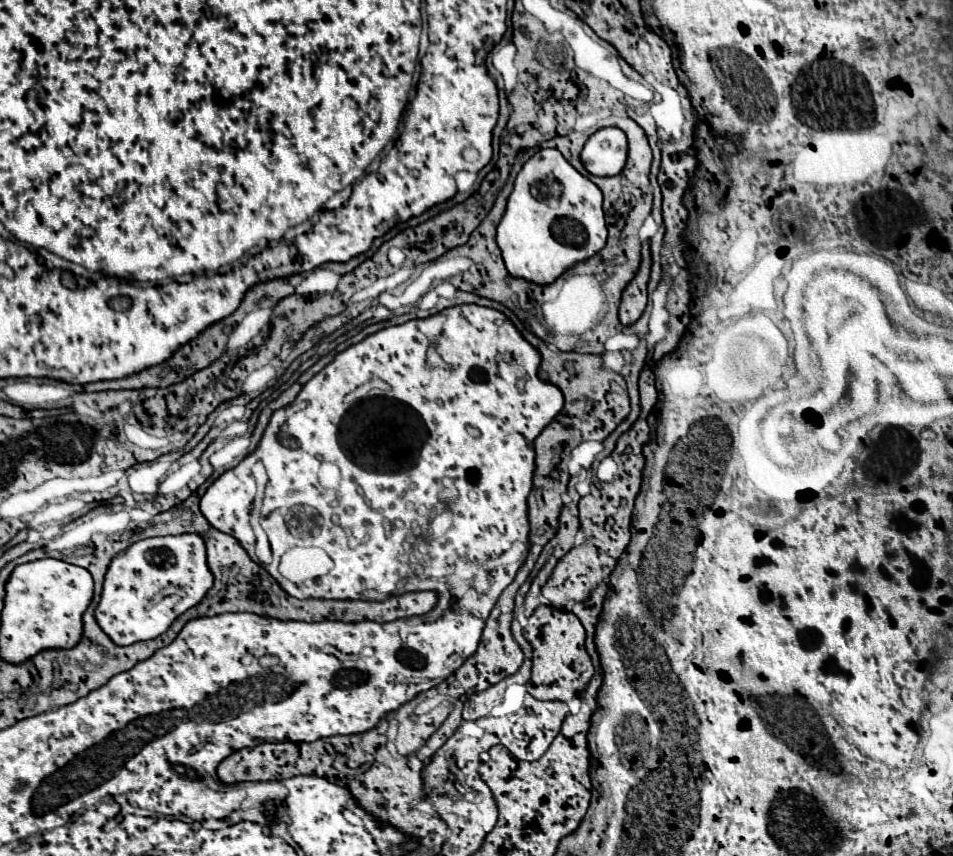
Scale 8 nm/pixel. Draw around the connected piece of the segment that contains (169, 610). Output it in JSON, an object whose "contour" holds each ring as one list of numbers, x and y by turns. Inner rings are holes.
{"contour":[[185,533,136,541,112,559,104,579,102,599,96,607,96,621,116,645,156,639,168,631,176,617,200,603,212,581,202,535],[168,585,176,585,182,593,166,593,164,589]]}

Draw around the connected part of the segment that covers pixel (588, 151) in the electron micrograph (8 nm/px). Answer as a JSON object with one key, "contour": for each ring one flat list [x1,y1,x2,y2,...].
{"contour":[[616,127,600,129,584,145,584,167,592,175,612,177,624,169,626,155,626,135]]}

